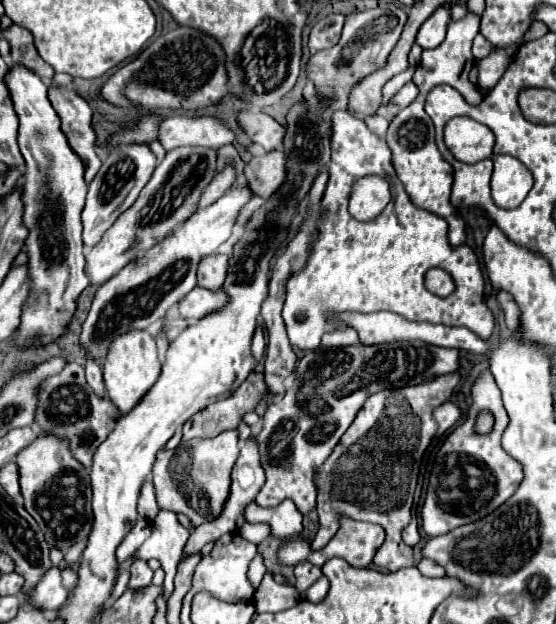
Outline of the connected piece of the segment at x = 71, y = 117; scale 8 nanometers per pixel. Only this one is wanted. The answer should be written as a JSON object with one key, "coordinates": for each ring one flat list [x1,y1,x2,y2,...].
{"coordinates":[[48,89,50,103,62,121,62,131,70,147,84,163,85,181,92,181,94,173,100,169,100,159,96,155,96,133,92,129,92,109,90,105,70,89]]}

